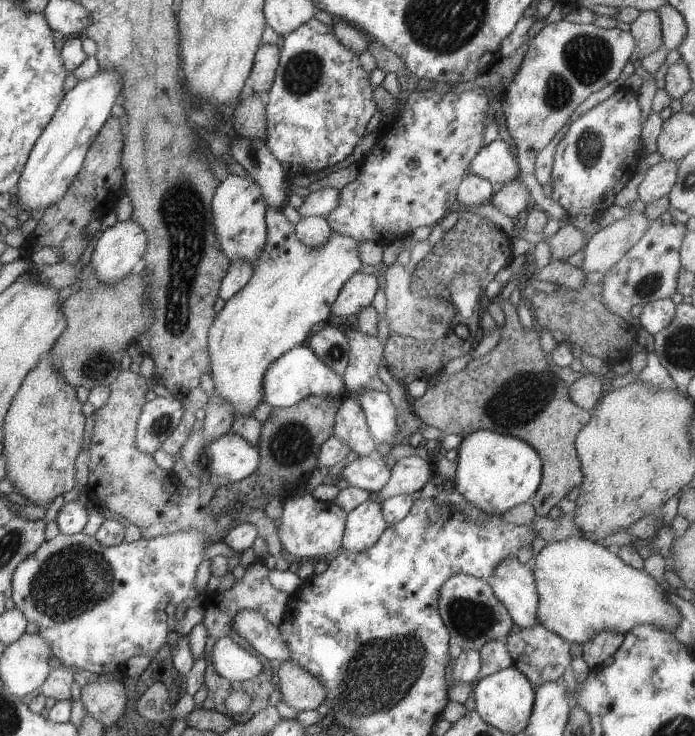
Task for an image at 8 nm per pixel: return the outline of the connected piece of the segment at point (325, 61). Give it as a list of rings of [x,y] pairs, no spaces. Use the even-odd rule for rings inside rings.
[[[313,17],[280,38],[278,65],[273,82],[263,97],[265,144],[287,177],[323,170],[349,156],[365,134],[365,124],[376,109],[369,74],[361,68],[359,54],[345,48],[330,26]]]

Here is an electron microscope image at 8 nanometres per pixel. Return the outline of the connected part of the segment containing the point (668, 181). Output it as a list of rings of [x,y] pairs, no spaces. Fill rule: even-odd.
[[[659,160],[643,173],[643,179],[637,186],[638,199],[648,205],[653,200],[667,195],[677,176],[677,162],[673,160]]]

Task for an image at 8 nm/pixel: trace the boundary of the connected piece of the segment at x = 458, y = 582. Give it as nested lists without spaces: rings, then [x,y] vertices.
[[[453,574],[445,578],[437,594],[437,608],[443,624],[449,635],[449,662],[445,672],[446,695],[448,700],[463,704],[473,686],[466,684],[456,685],[451,682],[451,664],[453,660],[467,650],[479,650],[489,640],[505,639],[505,636],[514,628],[509,612],[505,606],[495,598],[488,581],[478,579],[467,574]]]

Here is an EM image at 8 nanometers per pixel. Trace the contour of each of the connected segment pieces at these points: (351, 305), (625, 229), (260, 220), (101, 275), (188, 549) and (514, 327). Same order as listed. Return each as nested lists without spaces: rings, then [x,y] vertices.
[[[353,273],[342,285],[333,304],[330,314],[335,321],[346,316],[358,315],[365,306],[371,304],[373,294],[377,292],[377,280],[373,274]]]
[[[631,210],[624,218],[600,228],[584,245],[581,272],[604,273],[611,268],[643,236],[650,222],[644,213]]]
[[[227,174],[215,187],[210,200],[213,228],[217,246],[230,262],[245,260],[253,263],[261,248],[265,246],[265,207],[259,185],[247,174]]]
[[[128,218],[125,221],[116,221],[110,227],[107,227],[99,235],[93,244],[89,264],[95,274],[95,278],[105,286],[113,286],[117,280],[125,278],[129,272],[132,272],[137,264],[141,263],[141,258],[145,254],[147,246],[147,234],[139,224]]]
[[[187,528],[187,530],[177,530],[177,532],[169,533],[167,536],[155,536],[151,540],[145,540],[145,538],[140,537],[138,540],[129,543],[122,542],[117,546],[106,547],[101,546],[95,537],[83,533],[75,533],[72,535],[62,535],[59,533],[49,540],[45,539],[33,554],[29,554],[29,556],[25,557],[25,560],[21,560],[11,576],[11,600],[28,622],[37,624],[38,634],[41,634],[41,638],[45,640],[45,644],[51,648],[53,658],[59,660],[59,666],[55,666],[55,668],[49,671],[49,674],[45,677],[45,682],[39,688],[39,692],[43,696],[50,696],[56,701],[70,700],[71,692],[69,690],[71,690],[71,682],[74,681],[73,676],[75,676],[77,670],[87,670],[87,672],[92,672],[96,675],[117,671],[123,673],[124,665],[128,658],[131,658],[131,656],[139,656],[139,654],[152,657],[161,646],[165,645],[165,636],[167,636],[169,626],[165,622],[167,615],[165,615],[163,609],[167,604],[177,605],[185,598],[192,596],[193,578],[195,578],[195,572],[197,572],[197,565],[203,560],[203,551],[210,543],[207,540],[208,534],[209,530],[204,531],[199,530],[199,528],[197,530],[195,528]]]
[[[508,300],[500,304],[504,314],[504,324],[501,326],[499,340],[493,349],[483,356],[469,360],[464,368],[455,374],[438,371],[435,384],[427,387],[425,393],[411,401],[415,416],[423,425],[438,428],[442,436],[458,434],[465,437],[479,429],[487,429],[502,435],[511,435],[525,441],[537,454],[542,462],[541,482],[531,498],[536,517],[546,514],[559,504],[559,500],[581,484],[582,472],[580,462],[575,452],[574,440],[577,433],[589,422],[591,412],[575,406],[568,394],[568,379],[555,375],[549,357],[539,344],[538,328],[524,330],[517,318],[515,307]]]

